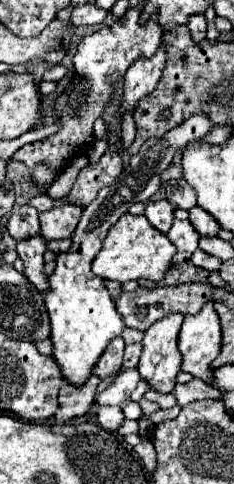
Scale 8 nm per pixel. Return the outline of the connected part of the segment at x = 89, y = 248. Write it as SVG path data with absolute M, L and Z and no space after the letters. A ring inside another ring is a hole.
M192 115L178 127L170 129L160 137L148 139L138 155L130 159L130 165L122 171L120 179L108 187L104 187L98 197L84 209L82 219L72 235L72 247L66 253L56 257L56 271L48 277L50 291L44 295L48 317L50 317L50 341L52 341L52 357L58 363L62 377L72 383L74 387L82 387L92 375L94 365L98 363L100 355L106 351L108 343L114 337L122 335L124 323L116 305L104 287L104 279L96 277L90 269L96 253L106 239L108 229L128 213L130 205L146 203L160 187L160 175L168 169L174 153L188 143L202 139L212 129L212 121L206 115Z

